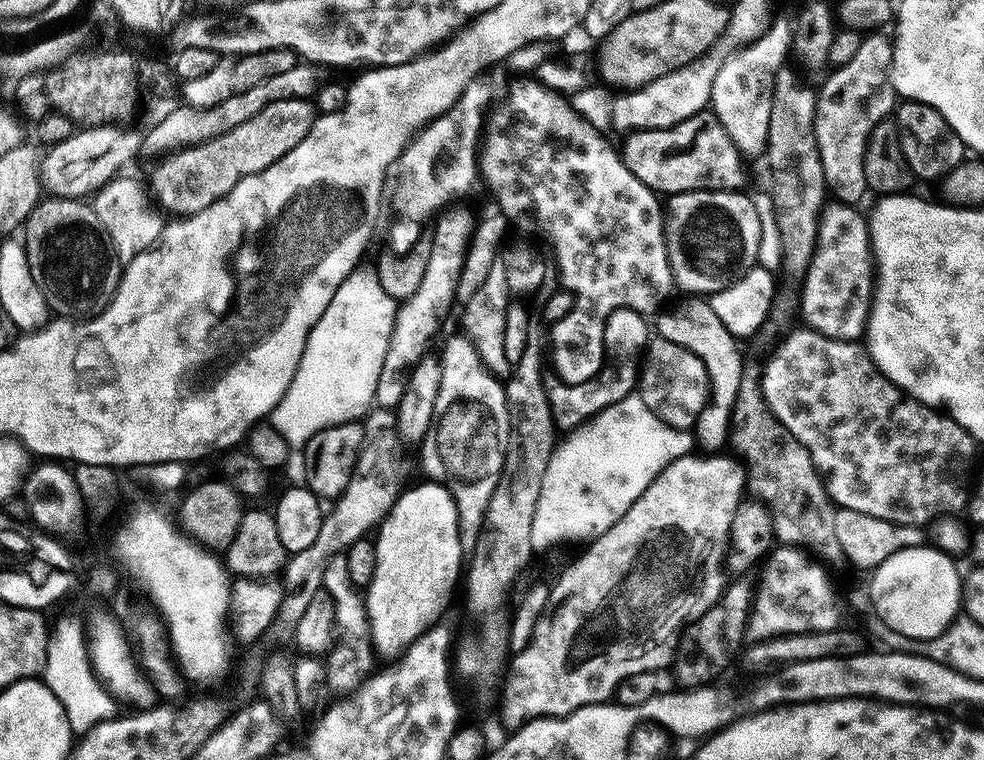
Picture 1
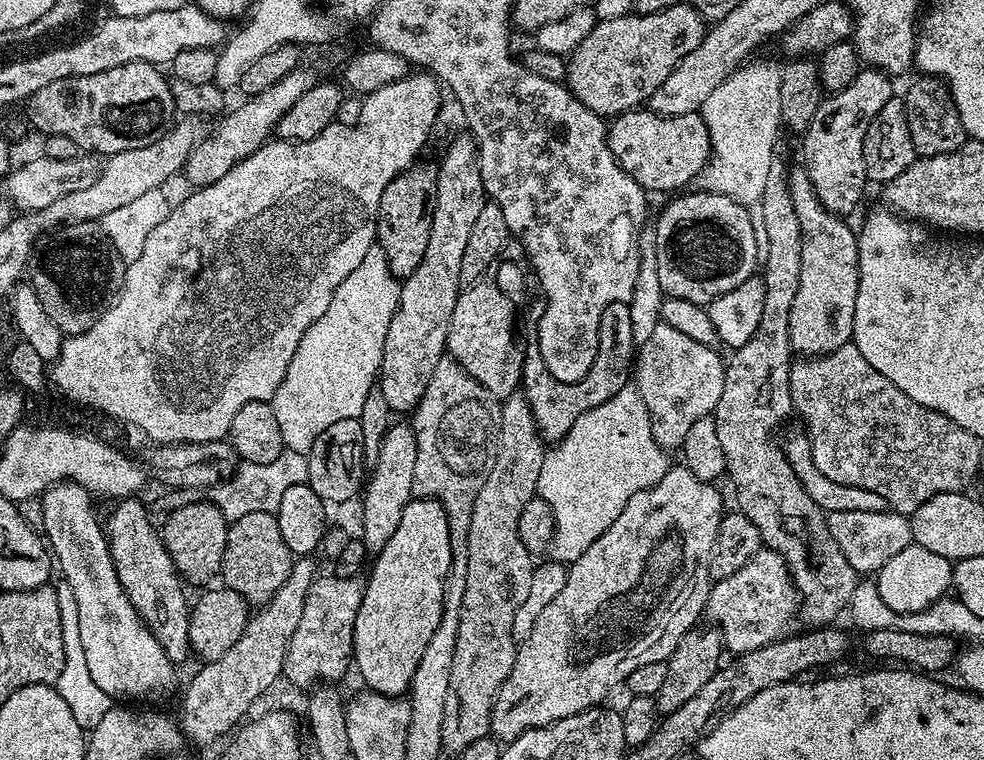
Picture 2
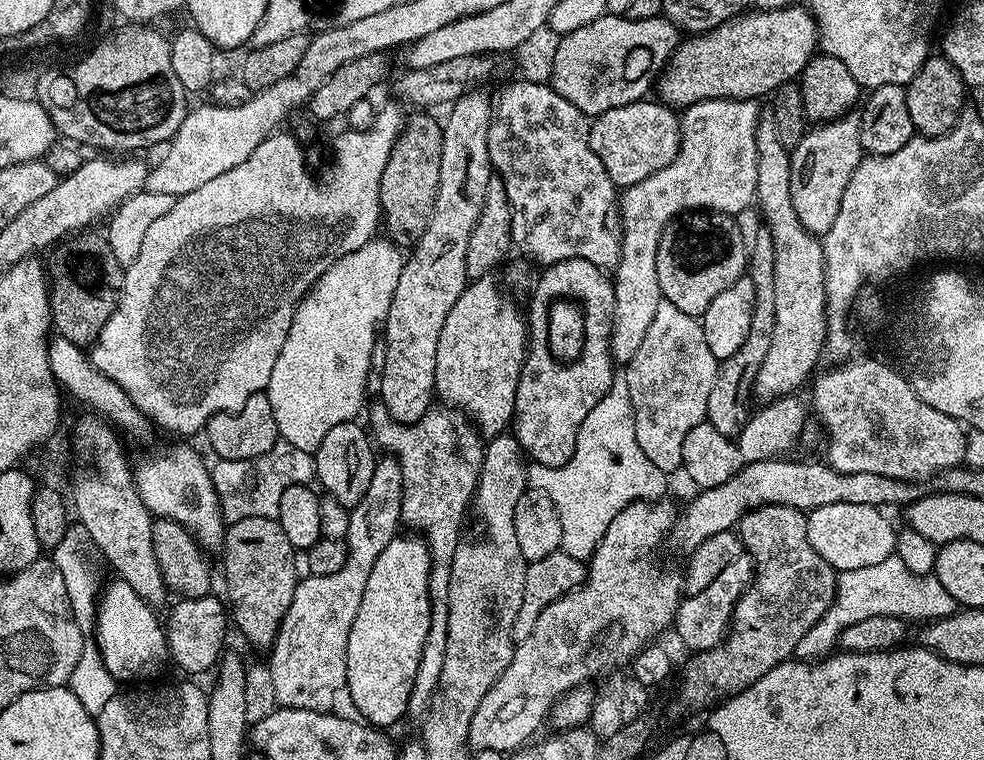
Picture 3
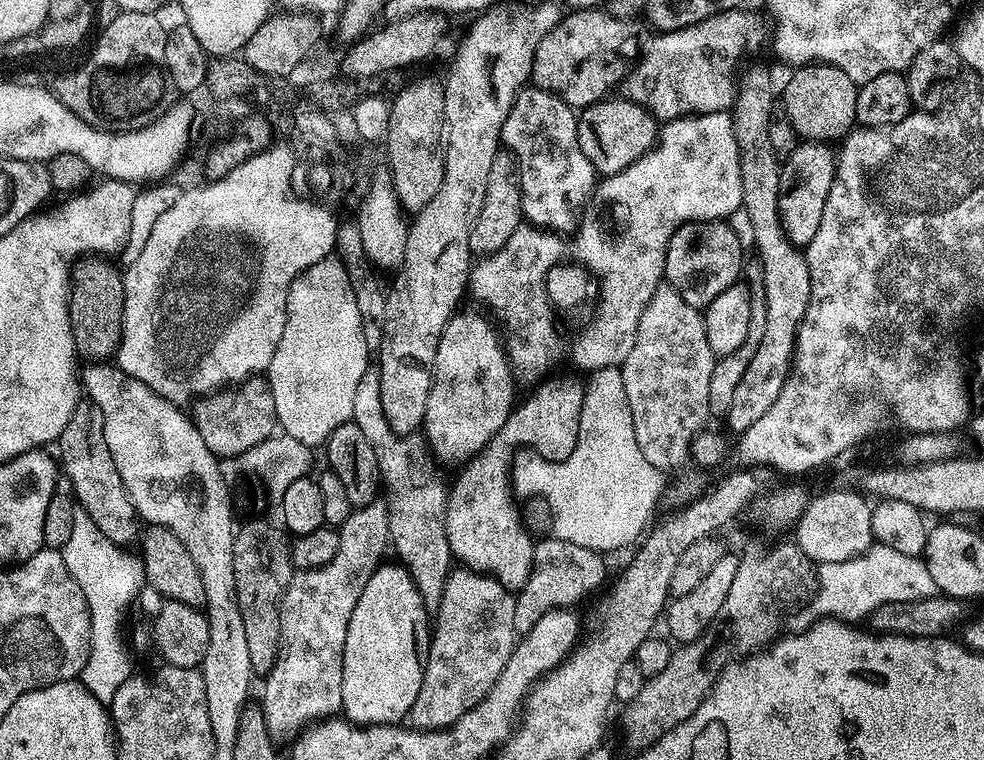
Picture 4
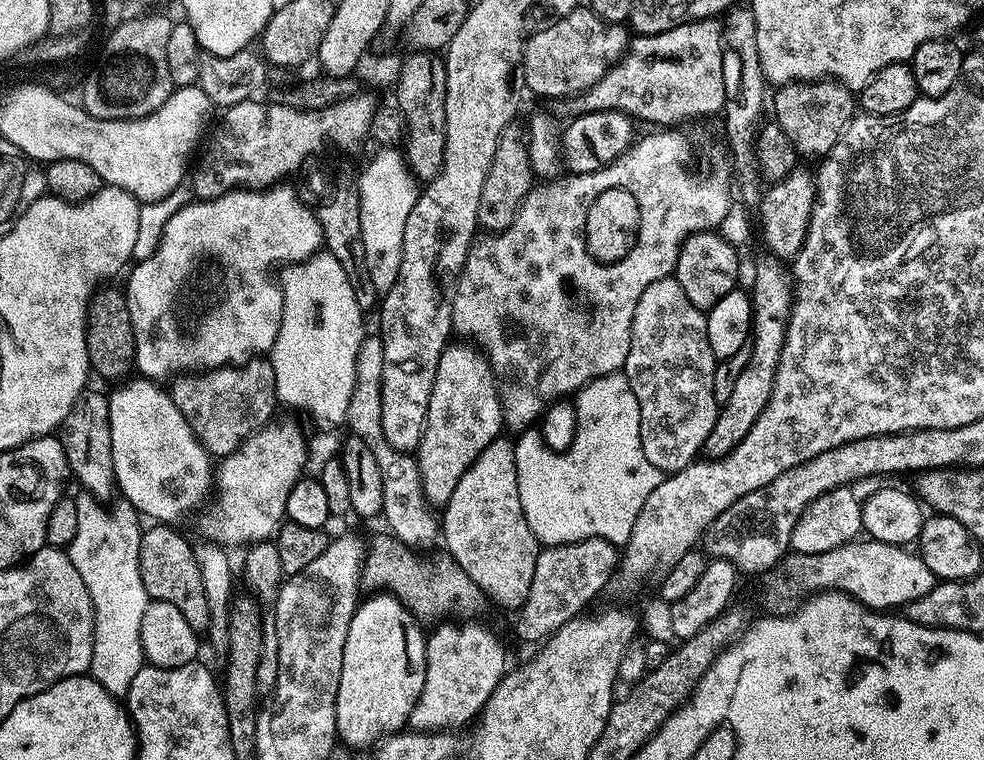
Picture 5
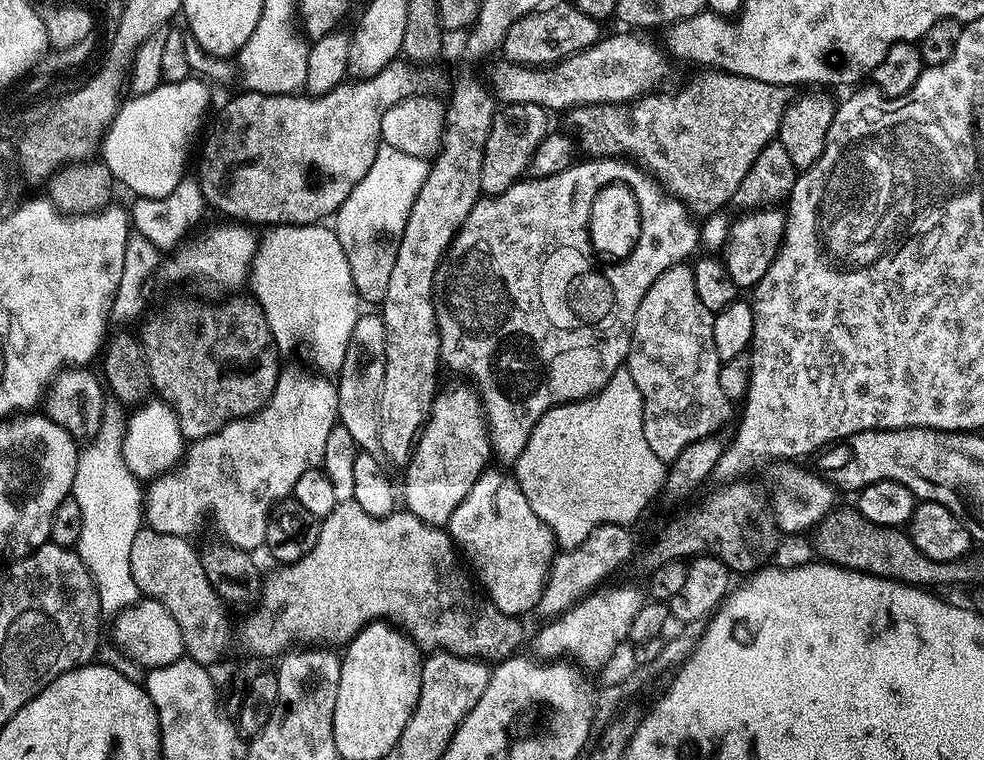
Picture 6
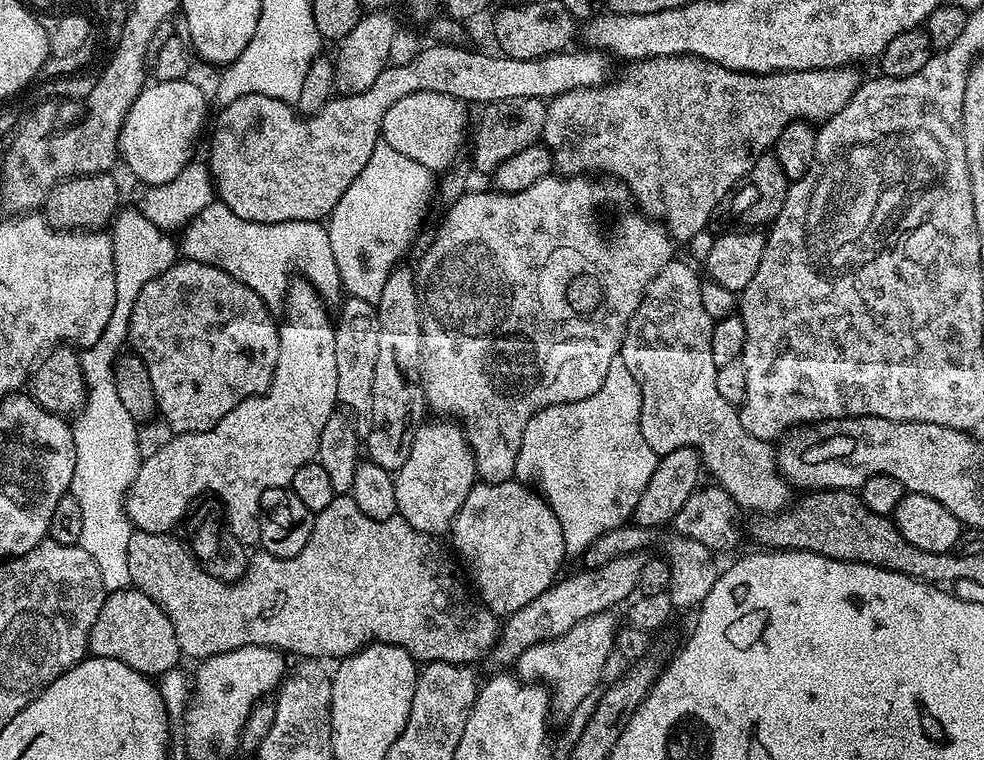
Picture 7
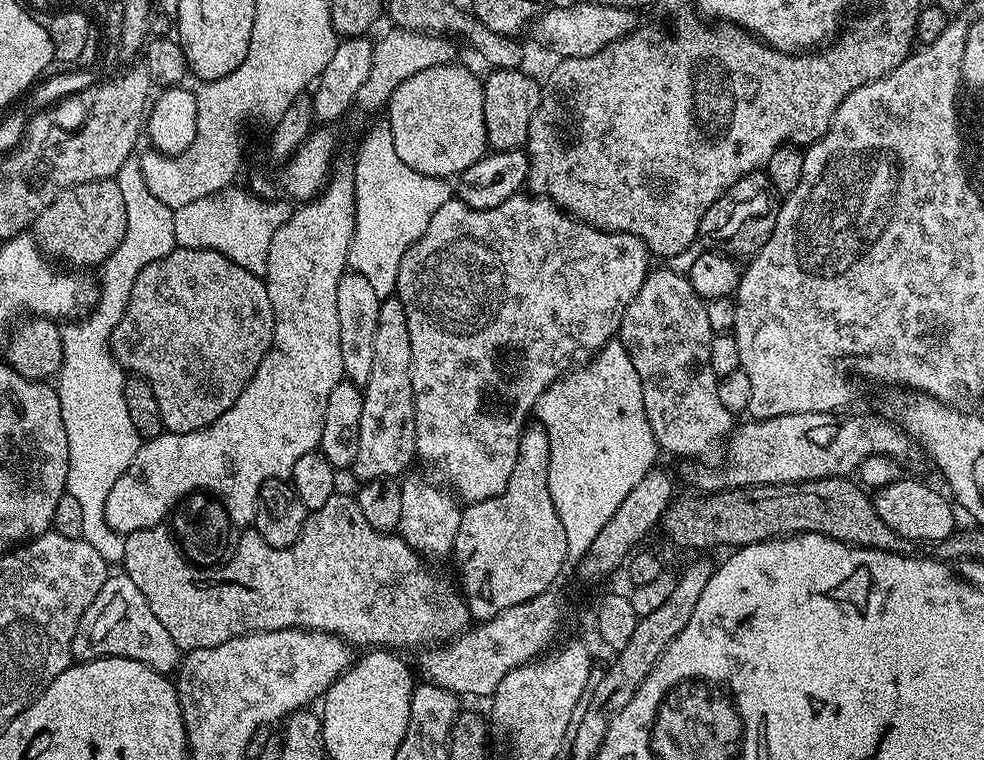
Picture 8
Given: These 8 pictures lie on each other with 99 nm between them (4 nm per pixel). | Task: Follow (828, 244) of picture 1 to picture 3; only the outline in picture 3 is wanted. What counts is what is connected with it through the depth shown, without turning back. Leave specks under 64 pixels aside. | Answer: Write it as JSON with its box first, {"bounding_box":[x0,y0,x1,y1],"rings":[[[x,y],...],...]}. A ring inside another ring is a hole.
{"bounding_box":[752,114,828,402],"rings":[[[764,114],[759,117],[757,122],[757,190],[755,203],[758,205],[758,211],[762,217],[763,223],[770,229],[772,232],[772,241],[776,247],[776,261],[774,262],[774,339],[770,342],[770,350],[766,350],[766,358],[762,360],[762,366],[758,370],[756,375],[756,381],[752,383],[752,390],[755,396],[755,399],[758,401],[764,400],[763,402],[771,402],[773,400],[779,400],[782,396],[787,396],[789,394],[795,393],[796,388],[800,388],[809,383],[812,367],[815,366],[816,362],[820,358],[822,353],[826,348],[826,333],[828,331],[828,314],[826,302],[826,286],[824,285],[824,246],[823,243],[817,237],[813,236],[811,232],[806,230],[806,226],[802,226],[802,222],[798,218],[798,214],[794,214],[794,206],[790,202],[790,162],[788,157],[790,155],[789,149],[786,149],[782,146],[782,142],[778,138],[778,130],[774,126],[774,118],[770,114]]]}

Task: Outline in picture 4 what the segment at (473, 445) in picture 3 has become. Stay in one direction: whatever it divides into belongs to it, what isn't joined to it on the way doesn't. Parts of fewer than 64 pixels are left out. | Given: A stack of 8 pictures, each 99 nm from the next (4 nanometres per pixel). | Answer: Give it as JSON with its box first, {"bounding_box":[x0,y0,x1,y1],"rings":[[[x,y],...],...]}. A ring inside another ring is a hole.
{"bounding_box":[351,371,454,609],"rings":[[[375,371],[362,374],[362,382],[354,389],[354,410],[351,423],[362,430],[366,442],[374,446],[374,458],[378,458],[378,470],[382,485],[382,496],[388,506],[388,534],[391,547],[396,548],[399,563],[412,576],[425,608],[436,609],[444,593],[448,574],[454,557],[448,545],[444,507],[448,504],[446,484],[436,477],[437,465],[419,435],[407,439],[398,438],[382,414],[380,386]]]}

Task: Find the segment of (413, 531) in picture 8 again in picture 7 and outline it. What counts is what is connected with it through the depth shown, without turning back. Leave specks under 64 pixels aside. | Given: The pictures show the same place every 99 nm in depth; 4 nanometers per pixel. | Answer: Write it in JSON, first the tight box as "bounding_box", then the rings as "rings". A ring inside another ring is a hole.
{"bounding_box":[394,418,478,537],"rings":[[[432,418],[420,425],[406,462],[402,462],[394,475],[397,513],[403,520],[410,522],[414,530],[434,537],[451,529],[458,510],[462,510],[462,502],[466,502],[466,494],[470,494],[478,482],[476,459],[472,447],[468,445],[468,435],[459,423],[448,418]]]}

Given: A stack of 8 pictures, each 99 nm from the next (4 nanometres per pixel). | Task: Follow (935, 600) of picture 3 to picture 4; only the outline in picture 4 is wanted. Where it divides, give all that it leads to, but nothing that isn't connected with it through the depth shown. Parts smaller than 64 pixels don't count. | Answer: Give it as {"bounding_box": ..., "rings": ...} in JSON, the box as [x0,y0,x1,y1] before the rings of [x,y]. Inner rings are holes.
{"bounding_box":[806,543,937,622],"rings":[[[873,543],[862,554],[854,558],[846,558],[846,562],[826,562],[816,569],[816,592],[807,601],[806,609],[812,618],[837,618],[845,622],[860,622],[860,619],[871,617],[872,611],[886,602],[914,602],[922,598],[937,595],[934,578],[930,578],[930,570],[926,570],[920,556],[901,554],[898,550],[890,550],[890,546]]]}

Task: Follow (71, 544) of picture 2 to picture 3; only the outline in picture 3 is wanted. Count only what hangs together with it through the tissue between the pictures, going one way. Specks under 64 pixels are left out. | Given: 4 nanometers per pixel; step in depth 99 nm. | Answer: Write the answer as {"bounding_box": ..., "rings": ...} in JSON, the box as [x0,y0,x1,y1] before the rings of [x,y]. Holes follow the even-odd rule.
{"bounding_box":[94,579,169,682],"rings":[[[113,579],[113,584],[103,589],[98,597],[98,607],[94,621],[95,647],[100,649],[100,657],[106,670],[118,682],[140,680],[152,676],[164,660],[169,659],[168,637],[165,625],[156,617],[157,609],[148,604],[122,579]]]}

